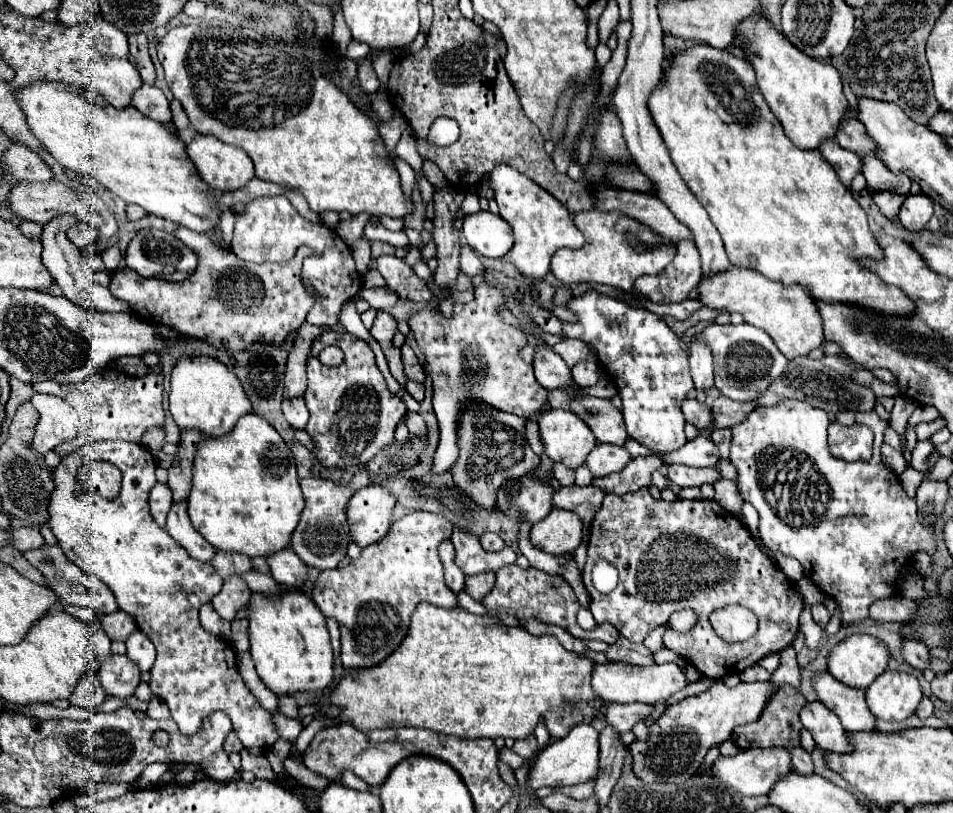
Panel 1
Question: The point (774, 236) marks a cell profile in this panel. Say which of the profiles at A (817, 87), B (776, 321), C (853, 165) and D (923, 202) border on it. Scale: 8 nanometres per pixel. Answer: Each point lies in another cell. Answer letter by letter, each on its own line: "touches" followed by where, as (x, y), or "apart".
A: touches (767, 103)
B: touches (775, 279)
C: touches (832, 169)
D: apart

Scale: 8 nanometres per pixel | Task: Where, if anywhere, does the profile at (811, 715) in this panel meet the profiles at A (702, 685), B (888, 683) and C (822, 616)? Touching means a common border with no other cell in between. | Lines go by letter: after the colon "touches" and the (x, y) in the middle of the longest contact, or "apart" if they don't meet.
A: apart
B: apart
C: apart

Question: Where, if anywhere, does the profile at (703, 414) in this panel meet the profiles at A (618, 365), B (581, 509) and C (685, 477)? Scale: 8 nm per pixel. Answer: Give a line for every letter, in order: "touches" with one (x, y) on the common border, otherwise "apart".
A: touches (681, 411)
B: apart
C: apart

